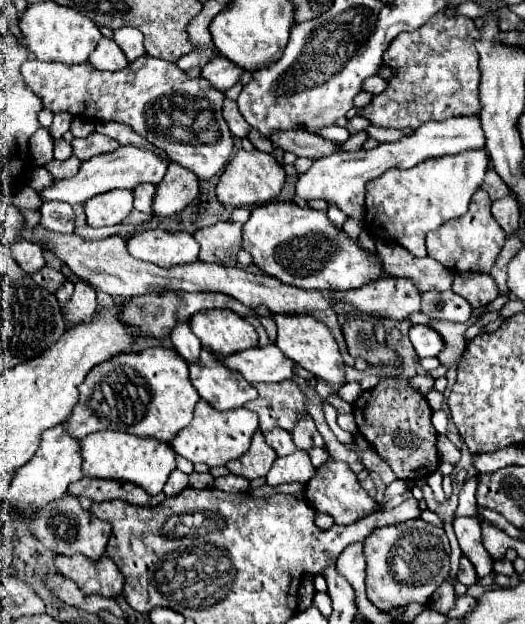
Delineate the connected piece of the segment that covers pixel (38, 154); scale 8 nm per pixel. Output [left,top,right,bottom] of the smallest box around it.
[30,129,54,165]

